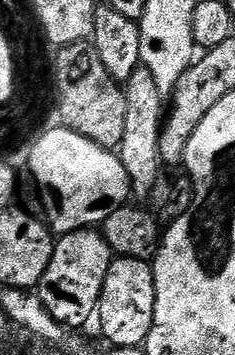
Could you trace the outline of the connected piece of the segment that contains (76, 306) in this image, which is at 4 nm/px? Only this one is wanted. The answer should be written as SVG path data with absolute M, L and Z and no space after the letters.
M95 228L63 234L55 242L50 267L46 267L46 275L42 275L38 292L46 311L50 311L58 324L72 331L80 331L91 317L93 320L97 316L102 283L106 283L106 271L113 260L112 248Z

